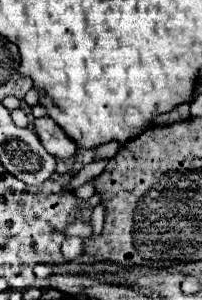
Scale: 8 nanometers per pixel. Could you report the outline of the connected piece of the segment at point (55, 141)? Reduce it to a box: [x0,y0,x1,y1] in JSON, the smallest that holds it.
[35,117,79,159]

